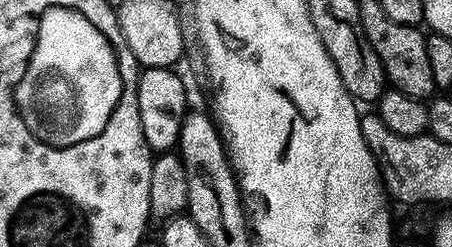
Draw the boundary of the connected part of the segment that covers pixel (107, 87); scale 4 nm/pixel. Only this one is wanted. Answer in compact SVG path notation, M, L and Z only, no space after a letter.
M87 20L76 21L80 22L44 22L41 26L39 23L38 29L34 34L34 45L32 55L28 61L28 67L22 76L22 80L16 86L16 109L19 110L26 128L30 128L30 132L38 140L42 140L51 146L73 146L82 140L90 140L94 136L98 136L106 128L106 124L116 107L116 99L118 97L118 63L114 47L104 39L102 32L93 22Z

